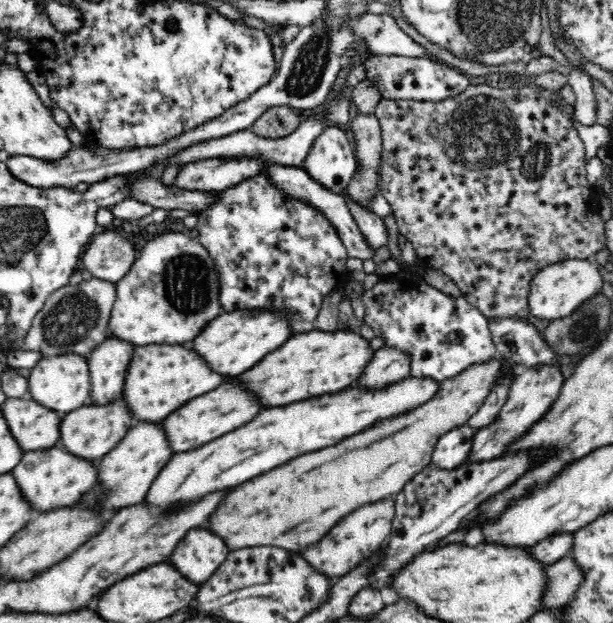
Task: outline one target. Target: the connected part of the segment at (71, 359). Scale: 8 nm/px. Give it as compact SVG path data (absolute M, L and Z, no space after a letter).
M75 353L41 358L31 368L28 377L30 397L39 405L52 409L59 415L71 413L90 403L91 376L86 358Z

